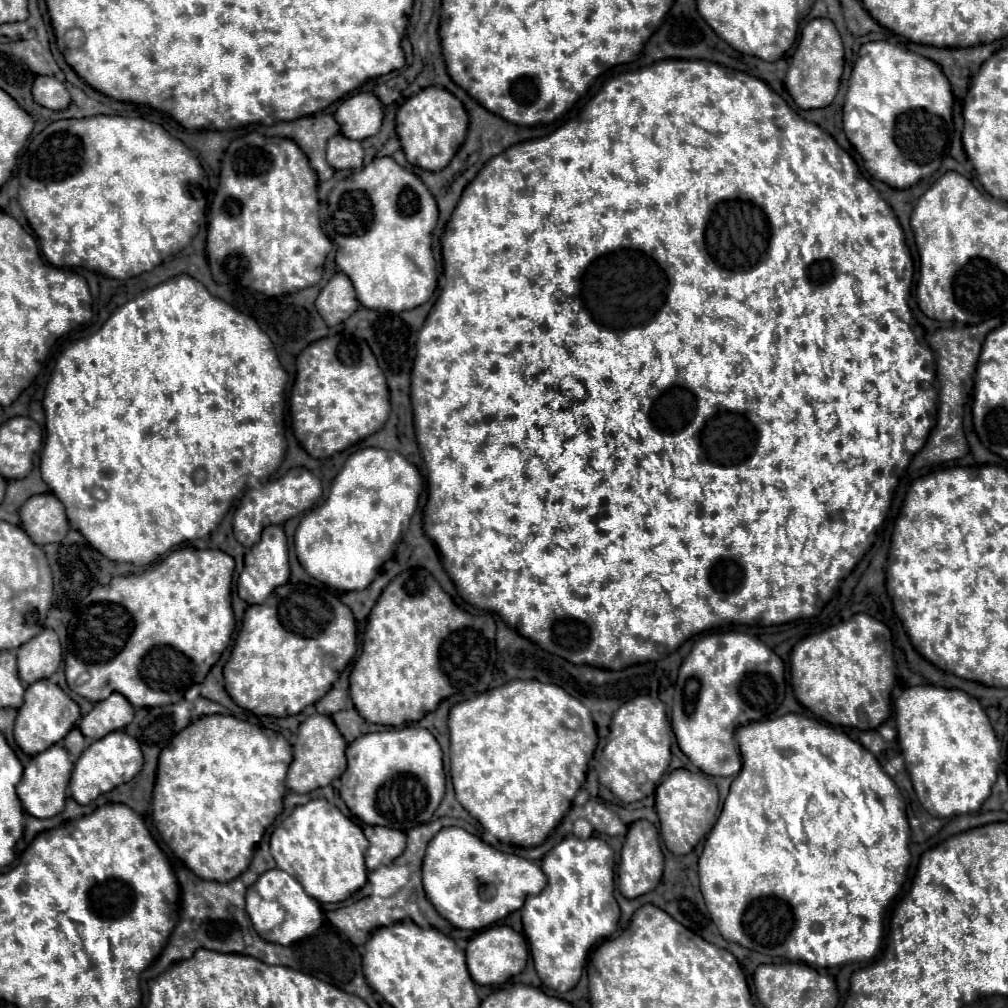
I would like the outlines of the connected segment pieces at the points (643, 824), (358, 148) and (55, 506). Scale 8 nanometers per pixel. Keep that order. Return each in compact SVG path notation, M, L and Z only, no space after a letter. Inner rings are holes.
M637 820L629 826L623 850L621 850L621 864L619 864L619 892L625 898L637 898L641 894L651 892L663 876L663 852L659 846L657 828L647 820Z
M337 134L327 144L327 162L335 170L359 170L363 168L363 146L357 140L349 140Z
M47 492L31 496L21 506L21 528L35 544L43 546L61 542L69 532L69 522L63 504Z

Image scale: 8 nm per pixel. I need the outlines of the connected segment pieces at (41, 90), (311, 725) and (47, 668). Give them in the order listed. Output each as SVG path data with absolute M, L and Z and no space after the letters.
M37 76L33 82L33 98L37 104L49 110L67 110L71 104L71 96L57 78L51 76Z
M313 714L305 718L299 726L297 742L293 746L293 762L287 772L287 786L297 794L307 794L315 788L329 786L345 772L345 748L347 742L329 716Z
M43 628L37 636L21 644L15 652L19 664L19 678L25 684L33 684L55 674L63 658L61 642L53 628Z

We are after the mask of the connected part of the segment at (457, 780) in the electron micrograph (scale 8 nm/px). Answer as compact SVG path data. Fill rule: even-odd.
M513 680L449 712L450 777L461 806L501 842L539 846L571 808L597 748L589 710L555 684Z

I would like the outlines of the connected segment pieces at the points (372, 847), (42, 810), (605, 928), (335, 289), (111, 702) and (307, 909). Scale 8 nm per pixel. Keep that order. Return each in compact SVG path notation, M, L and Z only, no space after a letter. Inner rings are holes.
M371 826L367 838L369 838L369 848L365 852L367 870L375 870L379 866L391 864L405 850L405 834L401 830Z
M55 744L49 750L33 756L23 772L21 782L17 784L17 796L23 802L25 812L29 812L35 818L53 818L59 812L63 812L71 772L73 772L73 762L69 760L67 750L61 744Z
M567 836L543 856L541 868L547 876L547 886L543 888L541 894L529 896L525 900L525 904L521 908L523 932L529 943L531 957L535 962L535 970L539 974L541 982L551 990L567 992L579 982L585 962L589 958L589 952L599 942L607 940L617 928L617 920L619 920L621 912L619 912L619 904L613 896L615 858L613 858L613 850L609 848L609 844L599 836L591 836L587 840L581 840L577 836Z
M337 272L327 286L319 292L315 306L319 310L319 314L323 316L323 320L327 322L327 326L337 326L341 322L345 322L359 306L357 298L355 298L355 290L353 284L349 282L349 278L345 278L345 274Z
M111 694L97 702L93 710L79 720L79 730L85 738L99 740L113 730L123 730L133 720L133 706L123 694Z
M273 868L263 872L253 886L247 888L247 906L245 906L253 928L257 934L273 944L291 946L293 942L315 934L317 928L323 924L323 910L315 898L311 898L303 886L289 876L287 872Z

